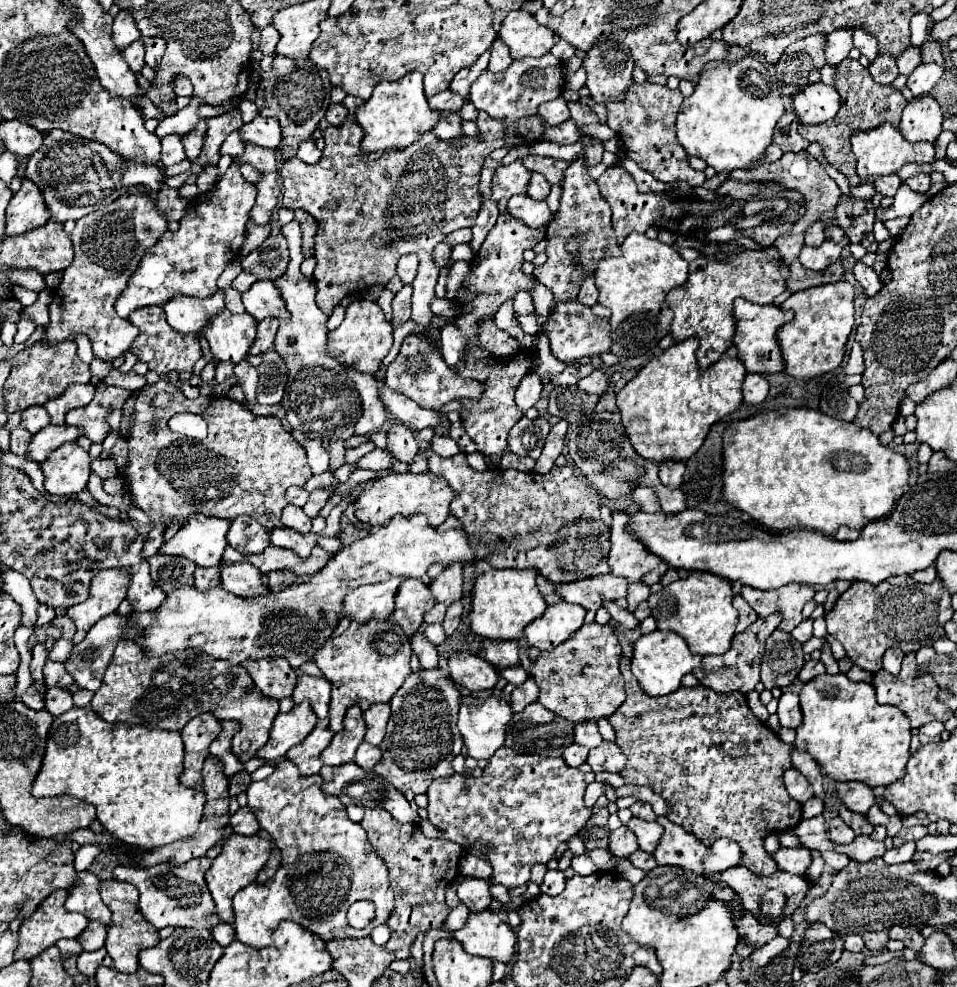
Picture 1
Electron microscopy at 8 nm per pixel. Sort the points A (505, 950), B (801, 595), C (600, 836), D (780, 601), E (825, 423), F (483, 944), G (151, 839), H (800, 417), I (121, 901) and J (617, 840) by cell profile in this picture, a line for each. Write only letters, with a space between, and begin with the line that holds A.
A F
B D
C
E H
G
I
J

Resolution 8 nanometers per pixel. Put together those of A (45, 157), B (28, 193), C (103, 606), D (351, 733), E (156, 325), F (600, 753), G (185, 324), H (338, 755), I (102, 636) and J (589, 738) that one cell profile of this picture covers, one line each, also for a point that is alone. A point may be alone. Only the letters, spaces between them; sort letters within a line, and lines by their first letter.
A
B
C
D H
E
F
G
I
J

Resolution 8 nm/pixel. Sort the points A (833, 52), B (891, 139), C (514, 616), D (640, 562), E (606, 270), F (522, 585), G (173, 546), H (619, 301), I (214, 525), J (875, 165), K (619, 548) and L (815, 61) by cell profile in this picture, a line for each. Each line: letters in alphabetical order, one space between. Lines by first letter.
A
B J
C F
D K
E H
G I
L

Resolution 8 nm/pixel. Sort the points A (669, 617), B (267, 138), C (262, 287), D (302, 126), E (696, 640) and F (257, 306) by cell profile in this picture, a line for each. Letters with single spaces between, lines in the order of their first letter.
A E
B
C F
D

